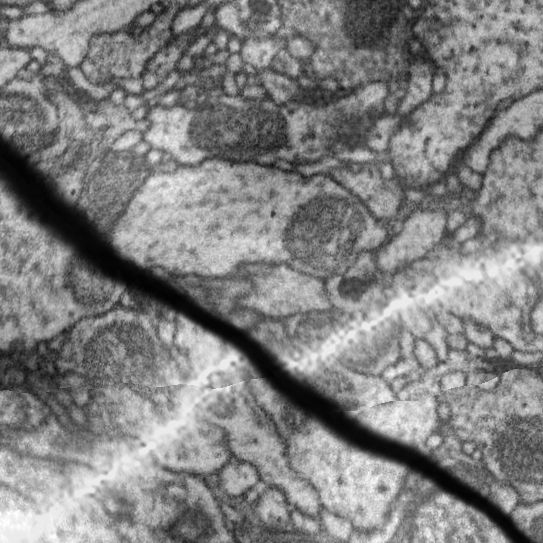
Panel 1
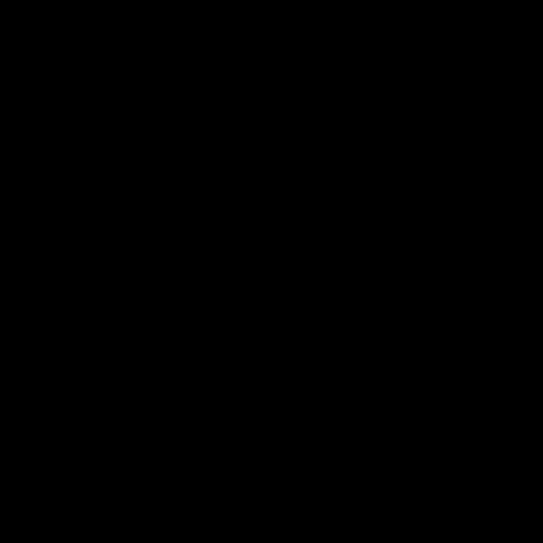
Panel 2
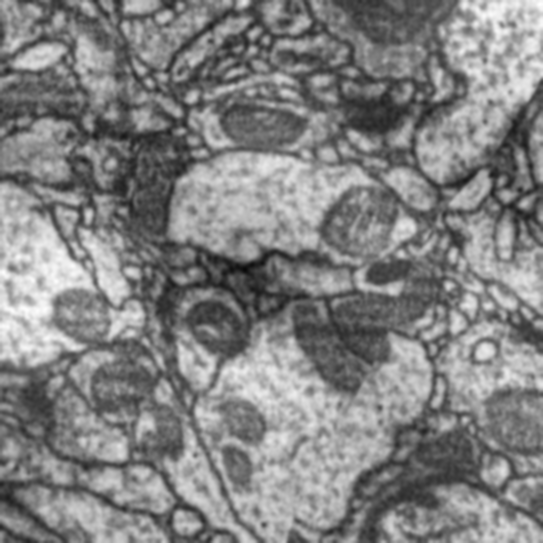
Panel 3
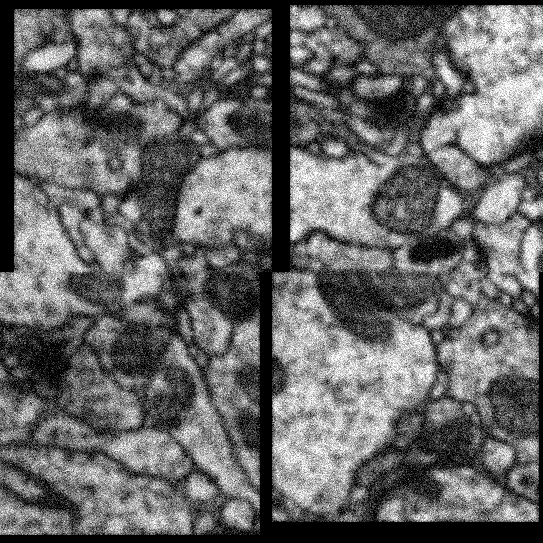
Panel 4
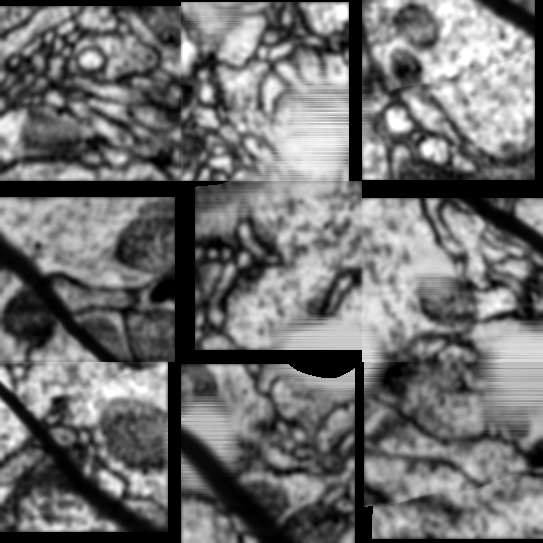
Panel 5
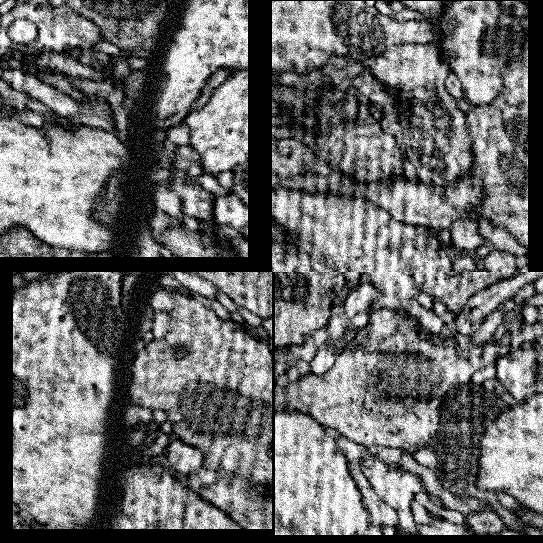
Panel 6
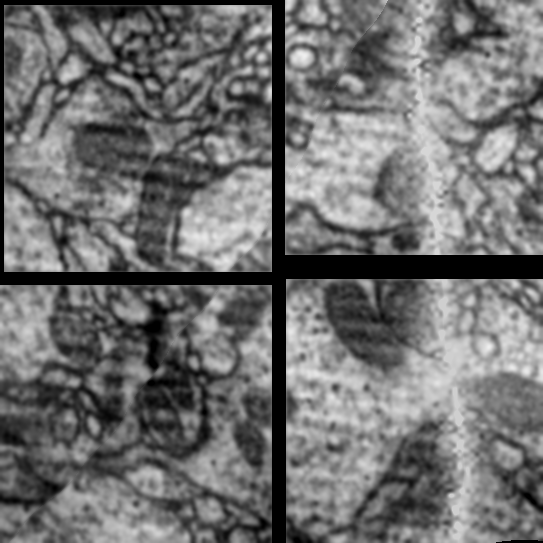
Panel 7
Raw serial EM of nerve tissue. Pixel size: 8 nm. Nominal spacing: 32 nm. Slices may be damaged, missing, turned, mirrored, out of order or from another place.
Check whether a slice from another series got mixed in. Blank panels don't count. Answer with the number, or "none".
none

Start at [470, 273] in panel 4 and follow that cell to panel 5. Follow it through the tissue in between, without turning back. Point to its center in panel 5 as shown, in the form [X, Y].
[231, 138]

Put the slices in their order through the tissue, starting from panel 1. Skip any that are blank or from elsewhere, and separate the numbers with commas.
1, 3, 4, 5, 6, 7

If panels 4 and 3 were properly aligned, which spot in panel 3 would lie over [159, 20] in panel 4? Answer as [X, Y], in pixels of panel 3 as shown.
[154, 21]

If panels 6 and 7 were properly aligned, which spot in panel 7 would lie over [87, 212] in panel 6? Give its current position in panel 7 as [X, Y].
[367, 193]

